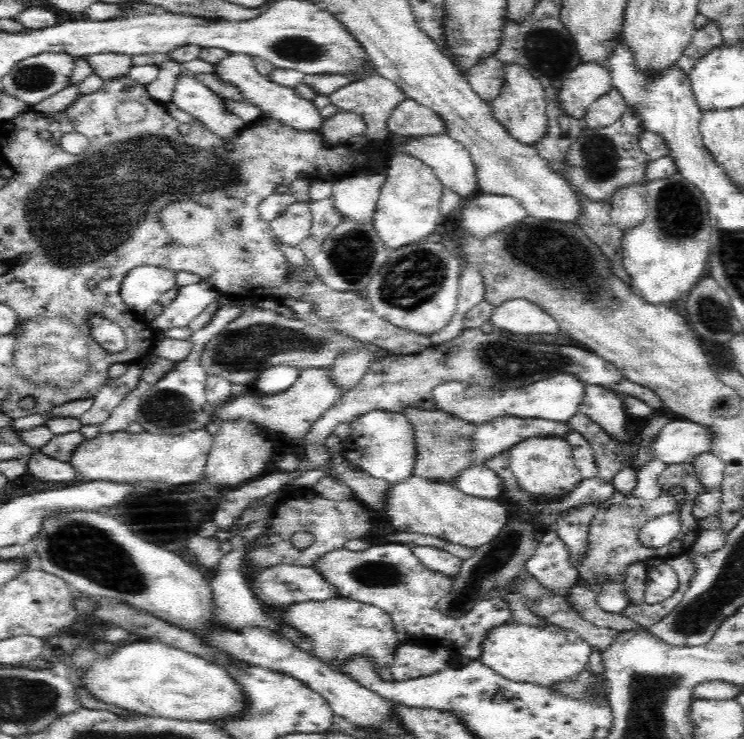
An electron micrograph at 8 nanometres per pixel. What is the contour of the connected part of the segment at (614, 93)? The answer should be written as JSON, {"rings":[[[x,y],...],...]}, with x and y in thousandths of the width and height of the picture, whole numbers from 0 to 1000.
{"rings":[[[824,118],[817,127],[812,127],[790,146],[784,161],[785,169],[793,173],[820,171],[841,147],[841,131]]]}

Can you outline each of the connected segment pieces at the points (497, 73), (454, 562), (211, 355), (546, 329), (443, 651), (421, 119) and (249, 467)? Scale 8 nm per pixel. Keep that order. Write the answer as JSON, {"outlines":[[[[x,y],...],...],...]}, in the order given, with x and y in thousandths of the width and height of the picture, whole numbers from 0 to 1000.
{"outlines":[[[[667,78],[657,80],[653,85],[645,85],[636,96],[636,106],[629,111],[633,119],[657,139],[676,127],[681,116],[683,95]]],[[[552,739],[555,750],[570,767],[602,785],[613,785],[621,775],[624,758],[590,742],[579,739]]],[[[336,415],[320,433],[309,436],[285,459],[277,476],[274,476],[274,497],[282,506],[290,506],[296,510],[306,513],[310,518],[335,521],[337,516],[344,514],[355,501],[368,495],[388,495],[401,503],[406,501],[427,501],[427,498],[444,498],[457,484],[473,476],[493,476],[493,482],[499,484],[496,490],[513,490],[513,487],[538,487],[552,482],[554,478],[546,475],[526,475],[511,471],[504,465],[476,457],[473,453],[462,452],[457,448],[441,445],[434,440],[423,440],[411,434],[405,434],[395,430],[382,430],[372,422],[353,422]]],[[[702,403],[685,405],[665,415],[659,438],[669,447],[694,452],[739,452],[751,447],[742,428]]],[[[543,870],[532,882],[527,899],[527,912],[532,923],[538,924],[548,919],[583,912],[589,907],[603,900],[605,880],[597,876],[581,877],[579,874],[560,870]]],[[[548,131],[532,139],[522,168],[526,180],[560,185],[589,184],[598,175],[591,158],[582,149]]],[[[301,571],[288,590],[288,598],[274,632],[272,650],[288,663],[320,662],[329,654],[349,648],[358,641],[360,625],[370,622],[366,597],[348,590],[343,575],[332,571]]]]}

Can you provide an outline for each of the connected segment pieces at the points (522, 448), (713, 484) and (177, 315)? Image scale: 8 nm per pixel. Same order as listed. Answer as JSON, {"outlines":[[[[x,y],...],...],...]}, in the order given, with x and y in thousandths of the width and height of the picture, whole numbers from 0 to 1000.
{"outlines":[[[[712,593],[707,598],[685,605],[685,633],[700,663],[715,671],[718,679],[722,681],[754,679],[761,670],[766,670],[772,663],[777,662],[777,658],[782,655],[782,650],[786,648],[774,633],[767,601],[751,593]]],[[[960,613],[944,614],[931,625],[934,648],[949,667],[969,664],[973,647],[976,647],[976,636],[978,636],[976,624]]],[[[273,380],[258,387],[245,387],[242,399],[222,414],[220,422],[202,437],[207,445],[253,444],[253,438],[277,419],[285,409],[294,409],[301,398]]]]}

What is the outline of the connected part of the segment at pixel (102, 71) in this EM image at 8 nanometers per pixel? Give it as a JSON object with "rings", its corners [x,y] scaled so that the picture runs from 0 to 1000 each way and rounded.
{"rings":[[[124,73],[118,76],[98,76],[98,84],[113,81],[124,101],[132,104],[137,112],[151,112],[169,107],[176,97],[175,78],[153,73]]]}

